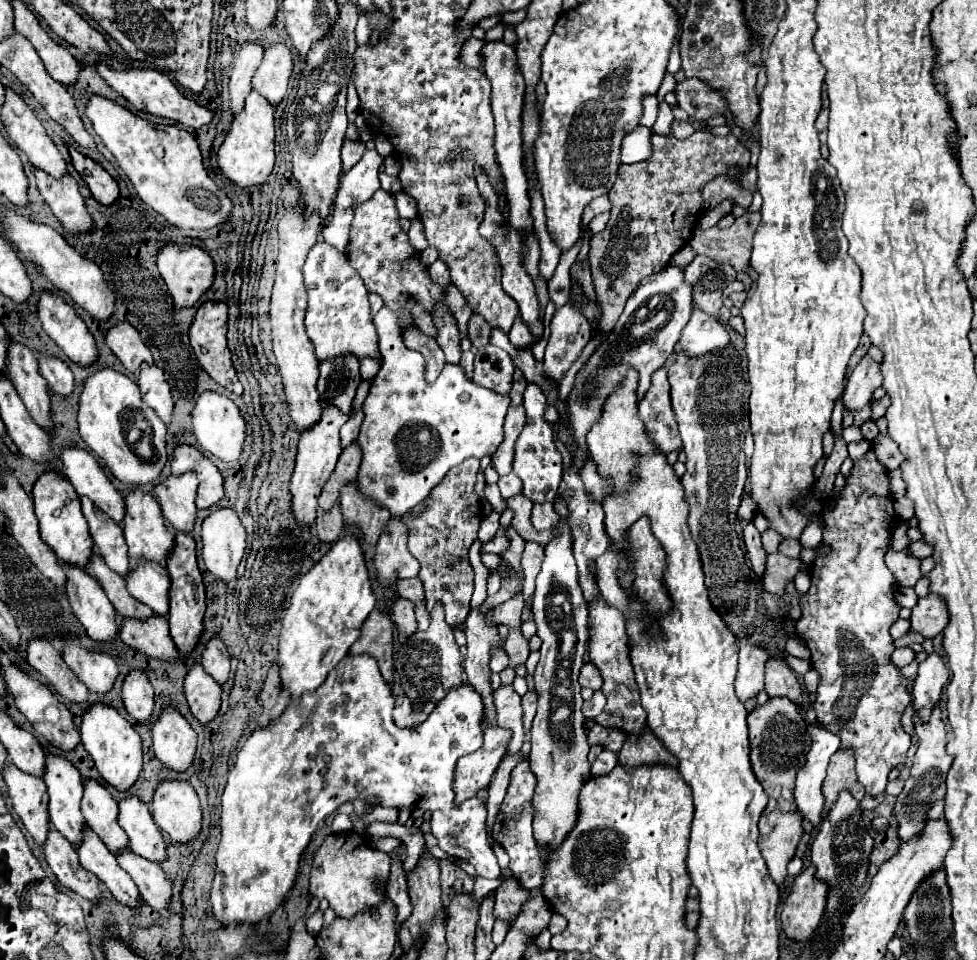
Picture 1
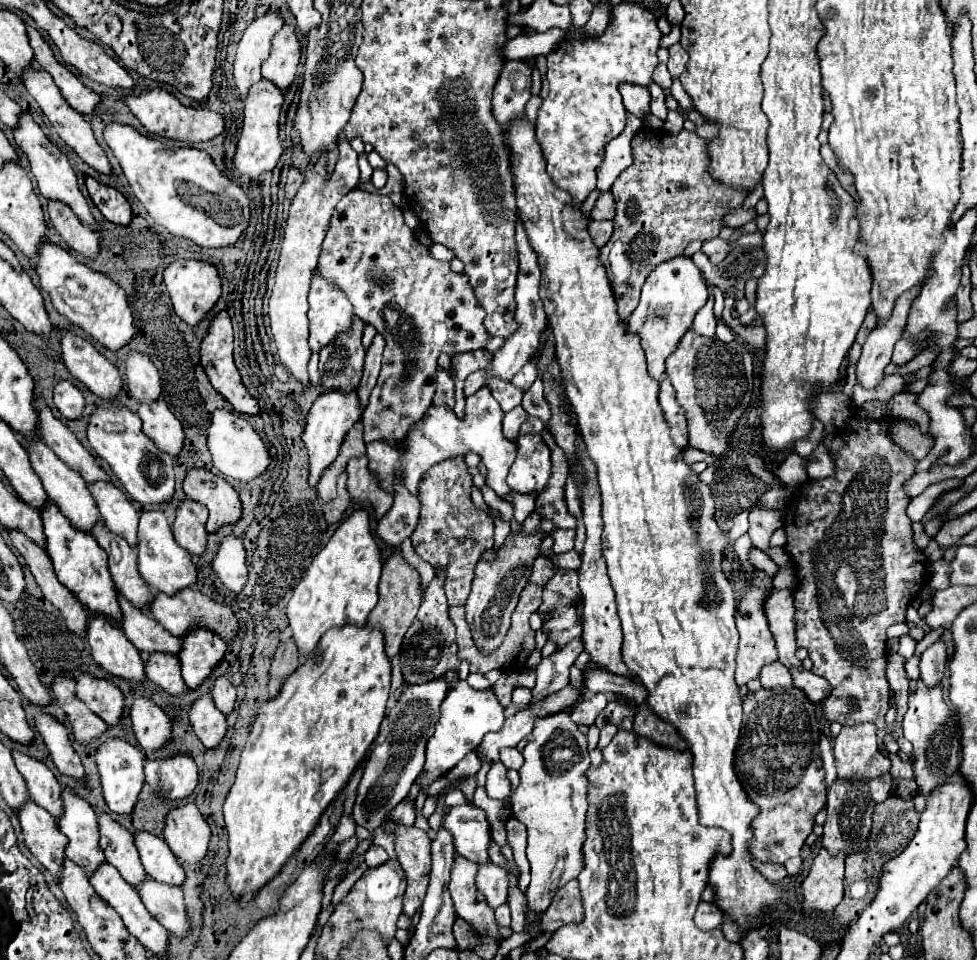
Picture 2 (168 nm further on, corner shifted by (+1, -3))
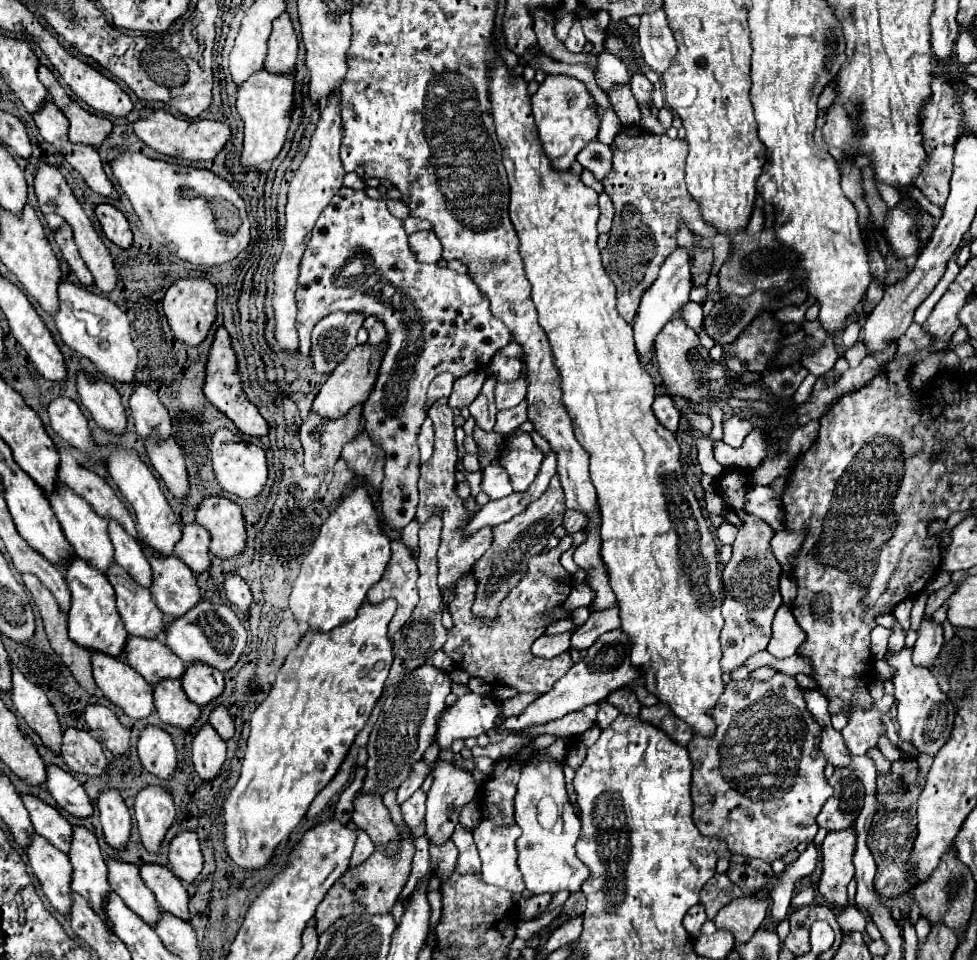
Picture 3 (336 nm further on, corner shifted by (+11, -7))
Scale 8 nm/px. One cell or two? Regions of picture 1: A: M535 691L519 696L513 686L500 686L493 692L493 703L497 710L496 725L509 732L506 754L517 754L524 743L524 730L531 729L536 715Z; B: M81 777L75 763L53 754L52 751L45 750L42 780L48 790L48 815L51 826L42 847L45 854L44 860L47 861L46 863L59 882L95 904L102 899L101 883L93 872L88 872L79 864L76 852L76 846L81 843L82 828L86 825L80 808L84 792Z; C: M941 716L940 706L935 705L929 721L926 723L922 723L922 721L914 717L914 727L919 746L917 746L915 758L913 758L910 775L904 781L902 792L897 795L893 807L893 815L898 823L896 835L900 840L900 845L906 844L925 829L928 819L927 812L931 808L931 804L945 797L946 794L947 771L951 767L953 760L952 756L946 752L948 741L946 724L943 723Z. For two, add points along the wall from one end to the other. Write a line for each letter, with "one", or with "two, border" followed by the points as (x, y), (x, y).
A: two, border (522, 696), (521, 722), (524, 729)
B: two, border (51, 826), (57, 829), (75, 847)
C: one

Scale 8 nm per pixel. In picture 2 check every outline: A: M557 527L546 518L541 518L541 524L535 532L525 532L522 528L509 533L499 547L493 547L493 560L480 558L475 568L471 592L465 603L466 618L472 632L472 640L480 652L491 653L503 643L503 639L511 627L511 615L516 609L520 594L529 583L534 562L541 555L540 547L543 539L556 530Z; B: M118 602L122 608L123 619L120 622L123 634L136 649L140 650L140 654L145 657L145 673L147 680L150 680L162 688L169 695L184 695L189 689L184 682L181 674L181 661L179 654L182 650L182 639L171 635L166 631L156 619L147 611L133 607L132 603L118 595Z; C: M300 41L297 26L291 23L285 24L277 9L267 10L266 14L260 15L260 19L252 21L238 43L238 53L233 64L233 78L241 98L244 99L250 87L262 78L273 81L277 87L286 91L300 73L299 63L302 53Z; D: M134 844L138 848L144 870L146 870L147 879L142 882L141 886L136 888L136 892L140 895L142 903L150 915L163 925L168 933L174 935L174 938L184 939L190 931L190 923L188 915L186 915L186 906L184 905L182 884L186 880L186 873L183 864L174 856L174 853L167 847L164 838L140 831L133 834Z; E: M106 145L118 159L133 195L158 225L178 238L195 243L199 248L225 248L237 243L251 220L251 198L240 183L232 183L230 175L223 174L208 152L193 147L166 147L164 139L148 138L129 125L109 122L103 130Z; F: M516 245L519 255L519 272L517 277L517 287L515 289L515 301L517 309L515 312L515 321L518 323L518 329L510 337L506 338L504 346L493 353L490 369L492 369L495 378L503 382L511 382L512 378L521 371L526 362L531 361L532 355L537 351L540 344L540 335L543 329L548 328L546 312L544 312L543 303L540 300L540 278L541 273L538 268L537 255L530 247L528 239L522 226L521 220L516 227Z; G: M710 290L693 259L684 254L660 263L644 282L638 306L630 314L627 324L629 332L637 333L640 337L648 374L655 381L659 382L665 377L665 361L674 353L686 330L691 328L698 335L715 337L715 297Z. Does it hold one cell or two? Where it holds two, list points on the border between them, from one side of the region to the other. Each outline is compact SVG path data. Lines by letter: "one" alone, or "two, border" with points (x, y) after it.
A: one
B: two, border (178, 656), (161, 651), (150, 653), (145, 657)
C: two, border (285, 24), (271, 38), (268, 56), (260, 68), (263, 77)
D: two, border (147, 877), (149, 876), (154, 881), (167, 885), (180, 886)
E: one
F: one
G: two, border (710, 292), (705, 304), (693, 317), (691, 328)

